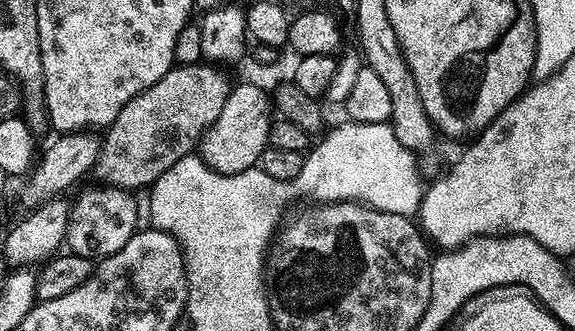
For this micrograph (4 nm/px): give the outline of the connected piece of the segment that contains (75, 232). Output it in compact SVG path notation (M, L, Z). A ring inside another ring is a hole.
M96 188L98 189L82 194L78 202L75 200L71 204L65 240L69 252L91 259L101 259L120 251L120 247L124 247L124 243L128 243L128 239L132 239L139 228L136 203L127 190Z

